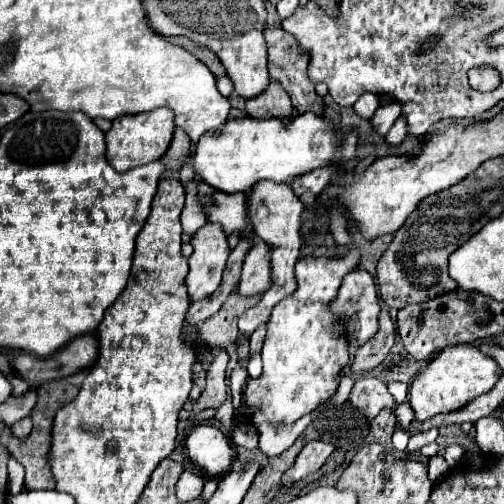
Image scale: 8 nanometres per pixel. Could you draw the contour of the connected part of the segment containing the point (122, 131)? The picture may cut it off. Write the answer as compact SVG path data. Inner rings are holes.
M156 108L140 114L124 114L112 122L112 128L106 132L106 158L116 172L126 172L130 168L150 164L160 160L174 134L174 112L170 108Z

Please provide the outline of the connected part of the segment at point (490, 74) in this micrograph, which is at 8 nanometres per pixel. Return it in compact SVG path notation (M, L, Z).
M480 66L480 68L472 68L468 72L468 80L470 86L478 92L490 92L492 84L498 84L498 72L492 66Z

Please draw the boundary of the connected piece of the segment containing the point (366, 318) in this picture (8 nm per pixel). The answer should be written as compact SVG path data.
M368 270L350 272L334 300L332 310L346 316L346 338L366 344L378 332L380 300L374 278Z

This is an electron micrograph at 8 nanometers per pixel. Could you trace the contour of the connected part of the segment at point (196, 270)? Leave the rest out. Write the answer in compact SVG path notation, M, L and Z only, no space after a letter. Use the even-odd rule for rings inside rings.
M208 222L190 240L194 254L190 256L190 272L186 276L186 286L190 300L208 298L222 280L222 272L230 254L226 232L222 224Z

